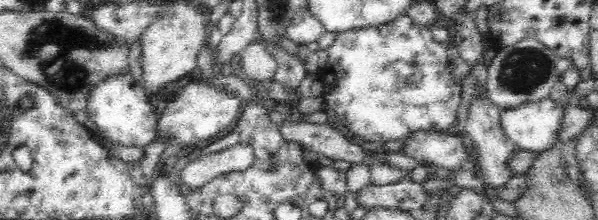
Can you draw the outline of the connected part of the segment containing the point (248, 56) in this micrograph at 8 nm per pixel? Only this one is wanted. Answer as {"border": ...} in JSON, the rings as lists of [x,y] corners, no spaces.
{"border":[[[254,42],[249,44],[241,50],[241,69],[243,73],[245,73],[249,79],[250,83],[267,82],[270,79],[274,79],[275,72],[278,68],[278,62],[269,54],[269,52],[265,49],[265,45],[262,43]]]}

